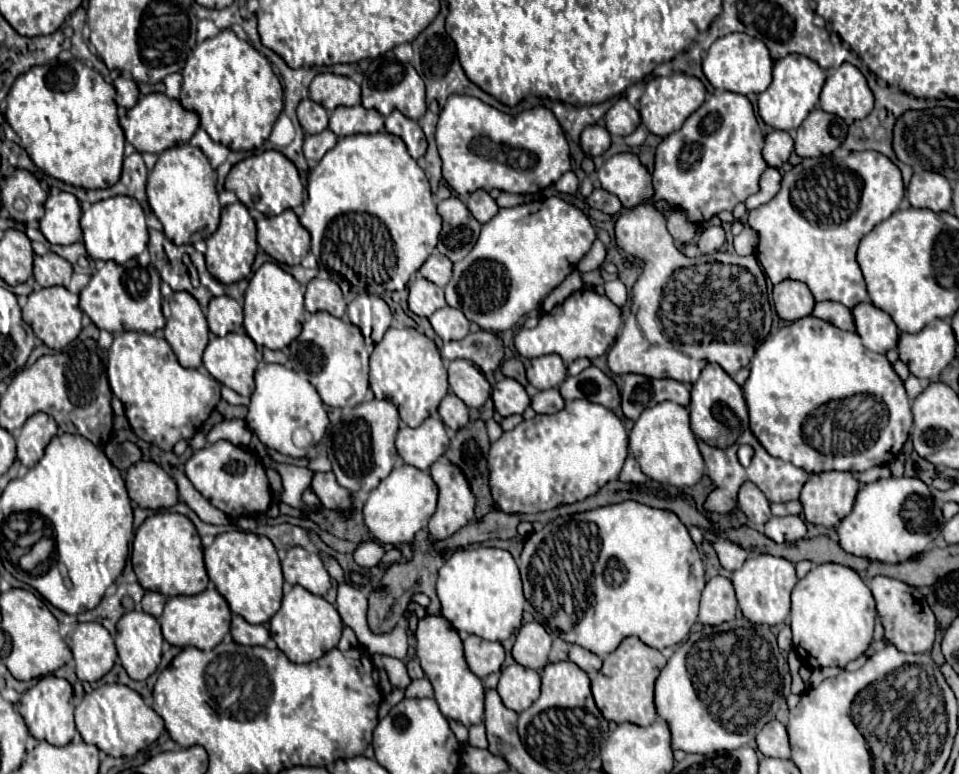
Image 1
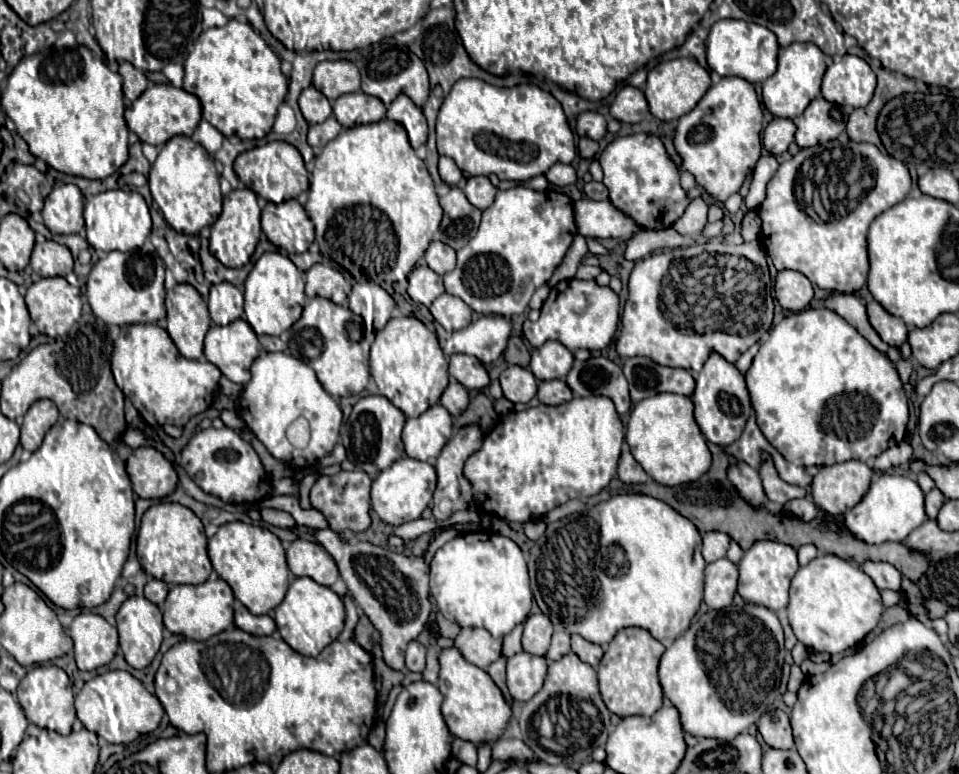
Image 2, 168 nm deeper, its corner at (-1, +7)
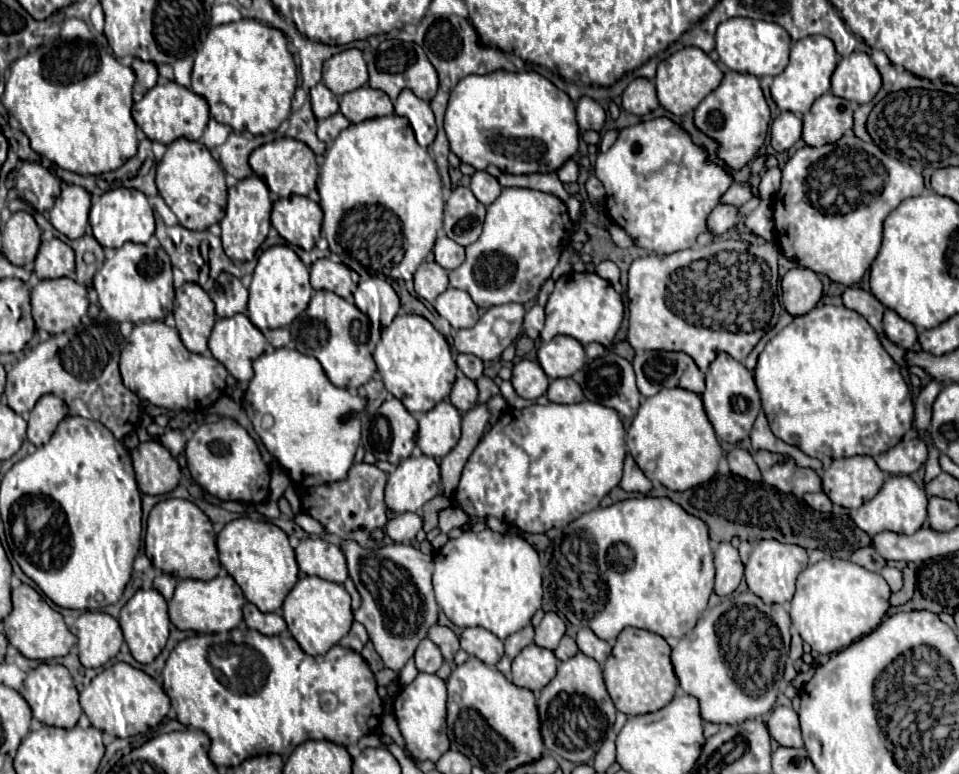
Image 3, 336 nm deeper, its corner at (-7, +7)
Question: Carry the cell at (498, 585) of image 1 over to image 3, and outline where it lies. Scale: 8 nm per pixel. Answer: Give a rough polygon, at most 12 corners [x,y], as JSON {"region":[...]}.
{"region":[[464,532],[434,552],[452,624],[506,640],[542,604],[538,552]]}

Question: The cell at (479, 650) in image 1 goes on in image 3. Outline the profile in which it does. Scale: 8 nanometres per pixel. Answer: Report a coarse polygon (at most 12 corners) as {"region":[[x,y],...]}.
{"region":[[464,628],[460,648],[494,666],[502,642],[486,628]]}

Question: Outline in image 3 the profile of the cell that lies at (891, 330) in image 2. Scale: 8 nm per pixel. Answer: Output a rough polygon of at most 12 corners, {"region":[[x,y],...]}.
{"region":[[892,310],[884,312],[884,334],[892,344],[910,350],[914,326]]}

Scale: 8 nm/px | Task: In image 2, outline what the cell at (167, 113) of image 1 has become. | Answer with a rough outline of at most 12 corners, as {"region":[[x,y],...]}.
{"region":[[154,84],[126,108],[128,128],[152,146],[192,136],[200,100]]}

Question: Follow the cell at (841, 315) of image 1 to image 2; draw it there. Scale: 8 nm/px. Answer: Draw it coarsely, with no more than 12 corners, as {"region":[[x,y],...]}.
{"region":[[830,294],[824,306],[852,324],[892,362],[898,348],[886,346],[868,322],[866,306],[856,296]]}

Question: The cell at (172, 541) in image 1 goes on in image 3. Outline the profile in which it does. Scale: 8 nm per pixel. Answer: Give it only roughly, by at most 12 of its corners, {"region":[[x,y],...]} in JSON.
{"region":[[190,500],[158,502],[146,556],[170,576],[220,572],[208,516]]}

